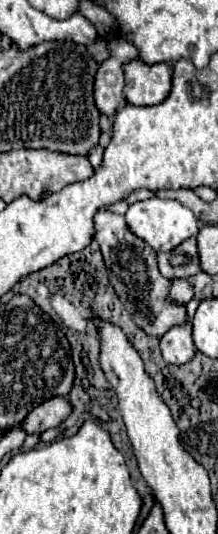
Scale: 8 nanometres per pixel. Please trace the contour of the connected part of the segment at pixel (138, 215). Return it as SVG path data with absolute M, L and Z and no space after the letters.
M152 197L146 201L136 201L134 205L128 207L124 217L126 217L126 223L132 229L132 233L138 235L140 239L144 239L154 251L172 251L182 241L186 241L188 237L194 237L198 233L198 221L196 221L194 213L188 207L184 207L180 201L172 201L172 199Z

